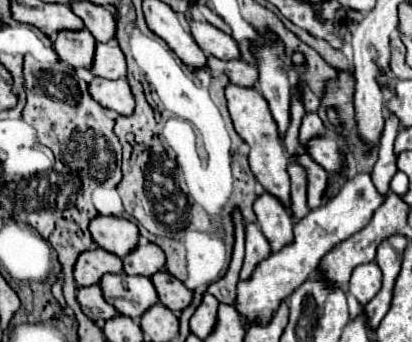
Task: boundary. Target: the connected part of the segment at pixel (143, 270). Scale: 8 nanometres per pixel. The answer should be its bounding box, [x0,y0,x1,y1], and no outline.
[123,236,165,278]

